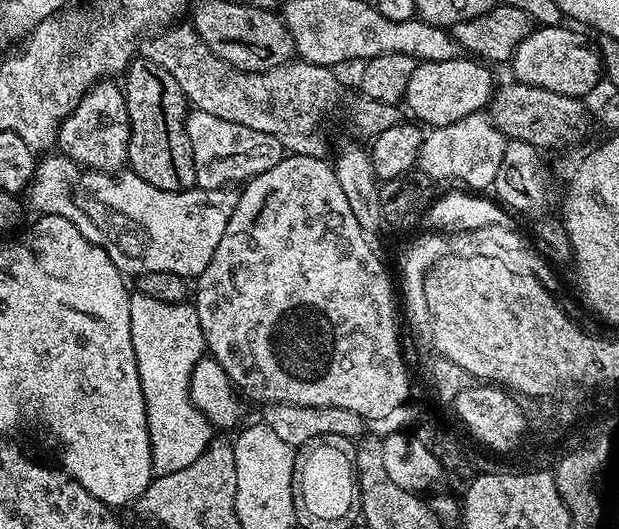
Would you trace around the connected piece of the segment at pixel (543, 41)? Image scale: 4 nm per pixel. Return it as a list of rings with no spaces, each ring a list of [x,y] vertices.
[[[537,25],[516,46],[510,59],[511,77],[522,84],[546,88],[562,96],[583,99],[599,82],[602,82],[600,51],[588,43],[584,34],[579,34],[571,25]]]

